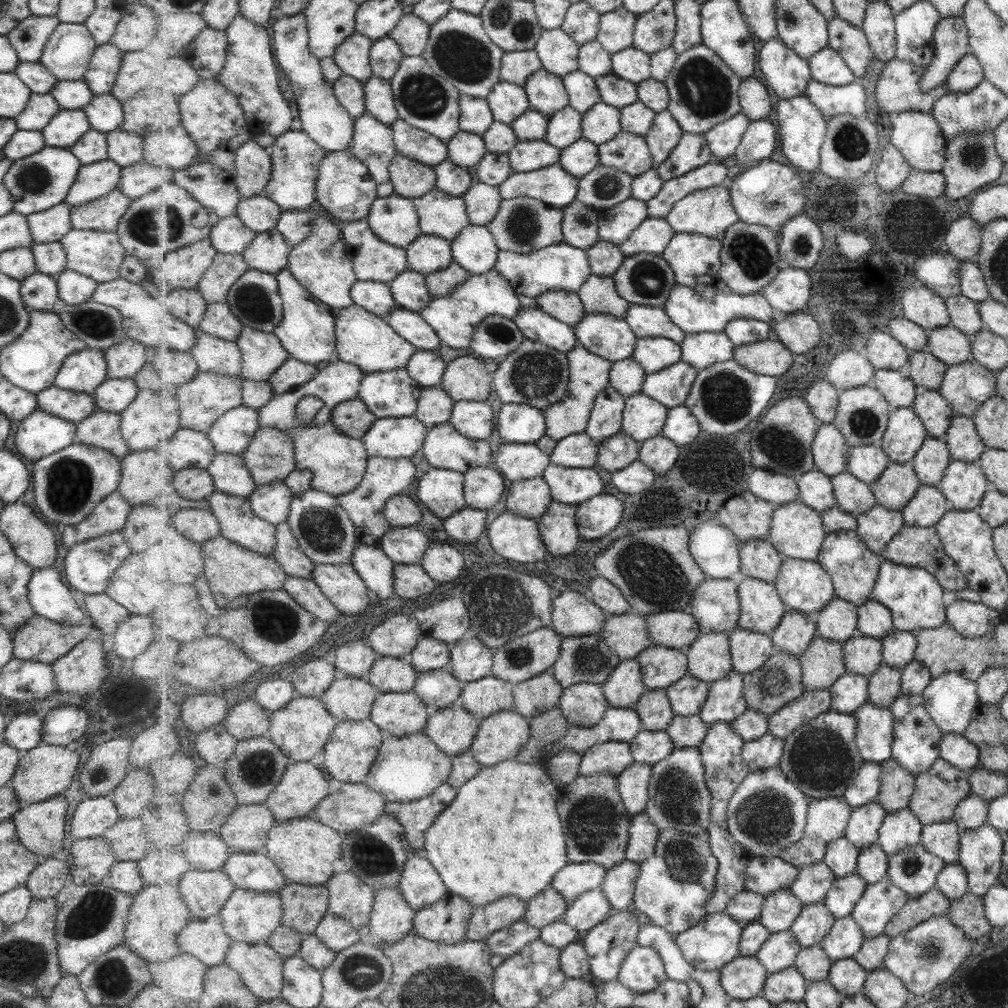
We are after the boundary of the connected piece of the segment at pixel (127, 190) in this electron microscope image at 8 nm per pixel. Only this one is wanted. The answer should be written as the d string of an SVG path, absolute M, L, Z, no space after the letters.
M141 160L139 163L120 168L117 189L128 199L135 200L155 187L175 182L174 175L175 170L172 168L154 167Z

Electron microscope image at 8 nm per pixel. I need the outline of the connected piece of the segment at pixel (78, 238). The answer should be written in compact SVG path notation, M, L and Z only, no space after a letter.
M71 229L58 242L65 252L66 269L87 276L97 283L109 282L117 277L126 255L113 232Z

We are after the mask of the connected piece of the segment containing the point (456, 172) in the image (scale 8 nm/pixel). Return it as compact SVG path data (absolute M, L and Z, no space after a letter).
M444 160L434 167L436 171L436 188L451 196L462 197L473 184L473 178L467 167Z

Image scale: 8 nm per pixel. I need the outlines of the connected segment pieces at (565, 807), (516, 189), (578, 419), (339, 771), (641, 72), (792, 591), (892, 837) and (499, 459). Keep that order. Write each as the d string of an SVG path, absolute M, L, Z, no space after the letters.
M613 774L580 775L575 782L560 787L559 811L568 842L571 863L597 863L610 869L626 860L633 813L626 808L620 793L620 781Z
M558 163L533 172L514 172L498 187L501 198L505 200L531 196L553 207L565 209L575 202L580 179Z
M580 344L568 353L568 358L570 360L570 382L567 394L561 402L554 403L543 410L548 424L547 435L556 442L577 433L585 433L588 422L591 420L590 416L596 398L610 385L610 373L614 365L613 361L591 352Z
M371 720L345 721L336 724L336 731L324 750L324 763L330 777L343 783L365 783L371 764L384 744L385 733Z
M634 46L626 48L612 55L612 72L635 84L643 83L652 77L652 56Z
M784 557L775 585L781 600L799 612L817 615L836 598L832 576L815 560Z
M910 807L888 813L877 844L889 857L896 856L908 847L917 847L920 844L923 827L920 817Z
M503 442L494 460L510 481L544 476L545 469L552 463L551 455L545 454L535 443Z

